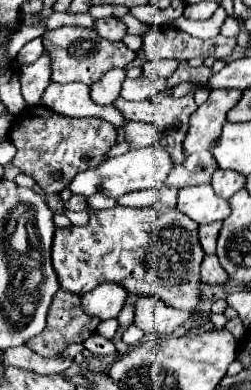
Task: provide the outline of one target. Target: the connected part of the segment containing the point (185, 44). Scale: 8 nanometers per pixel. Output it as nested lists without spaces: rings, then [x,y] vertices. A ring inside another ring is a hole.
[[[151,27],[143,35],[143,53],[147,59],[177,59],[189,61],[193,57],[229,59],[235,47],[235,39],[215,35],[211,39],[199,39],[173,27]]]

